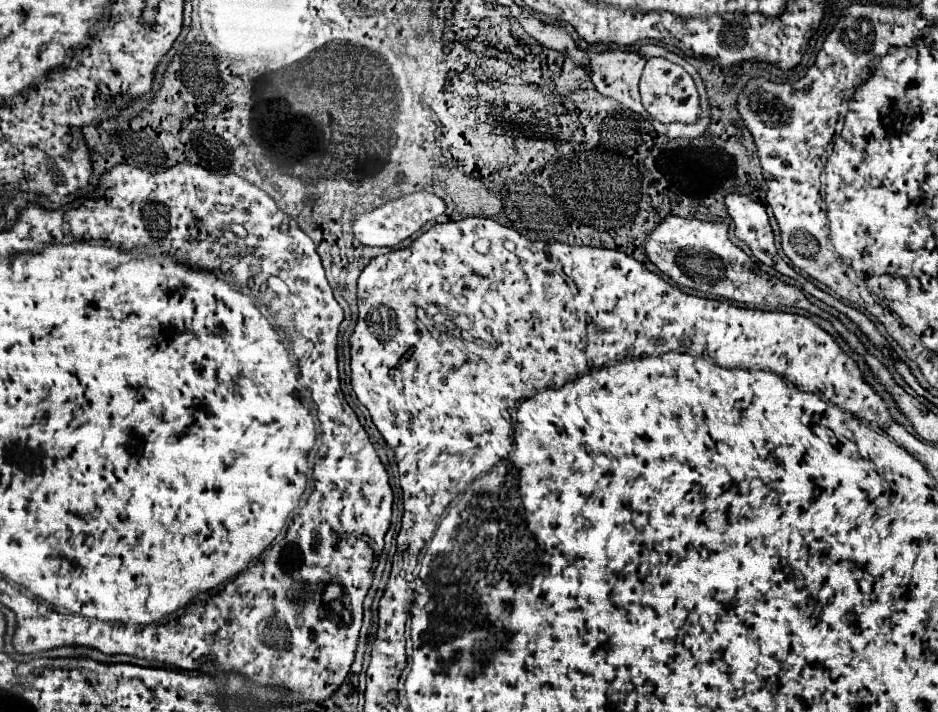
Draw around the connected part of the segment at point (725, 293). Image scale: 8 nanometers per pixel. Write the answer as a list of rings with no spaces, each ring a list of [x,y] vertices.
[[[667,216],[659,224],[659,228],[655,228],[647,236],[645,250],[647,250],[649,260],[679,286],[717,294],[727,300],[747,304],[751,308],[797,306],[817,316],[821,312],[817,306],[813,306],[805,298],[805,294],[799,288],[781,284],[781,282],[771,282],[767,280],[767,276],[755,274],[753,260],[729,240],[729,228],[723,222],[701,222],[695,218],[685,220],[679,216]]]

